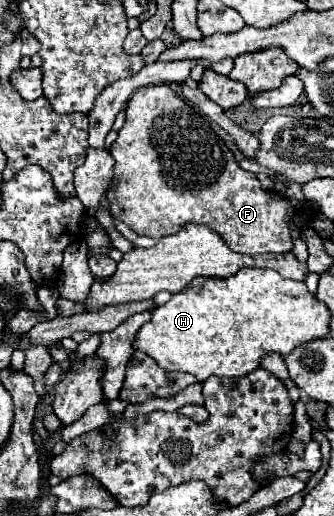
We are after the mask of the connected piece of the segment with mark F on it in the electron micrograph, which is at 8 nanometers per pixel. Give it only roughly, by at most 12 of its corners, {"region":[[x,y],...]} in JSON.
{"region":[[169,84],[137,90],[109,148],[111,216],[207,224],[241,254],[293,248],[261,188]]}

